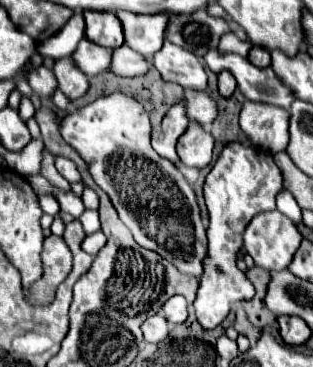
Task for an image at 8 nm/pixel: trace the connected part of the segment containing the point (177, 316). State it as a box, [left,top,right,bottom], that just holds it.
[163,296,187,324]

